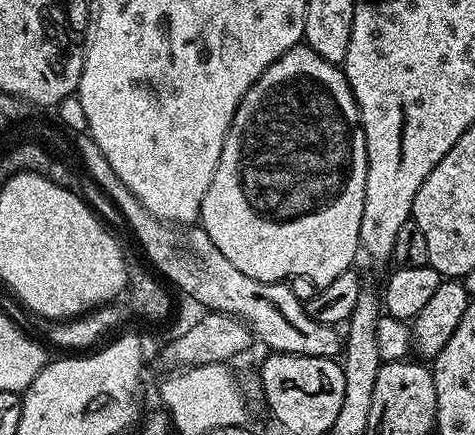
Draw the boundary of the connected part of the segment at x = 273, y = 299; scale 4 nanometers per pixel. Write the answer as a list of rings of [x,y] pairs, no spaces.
[[[116,172],[110,173],[108,184],[99,184],[97,189],[118,205],[131,232],[138,237],[147,260],[171,287],[179,286],[192,301],[206,306],[202,308],[207,311],[236,316],[250,327],[250,333],[259,343],[263,342],[267,346],[267,351],[333,359],[341,355],[344,349],[343,335],[335,327],[312,320],[303,299],[298,299],[297,292],[290,287],[293,285],[285,281],[261,282],[252,280],[252,276],[244,276],[244,272],[234,267],[228,256],[224,256],[224,252],[220,252],[220,248],[212,244],[208,232],[201,225],[171,224],[152,216],[152,212],[148,212],[148,208],[140,204],[140,200],[126,187],[124,180],[116,176]]]

